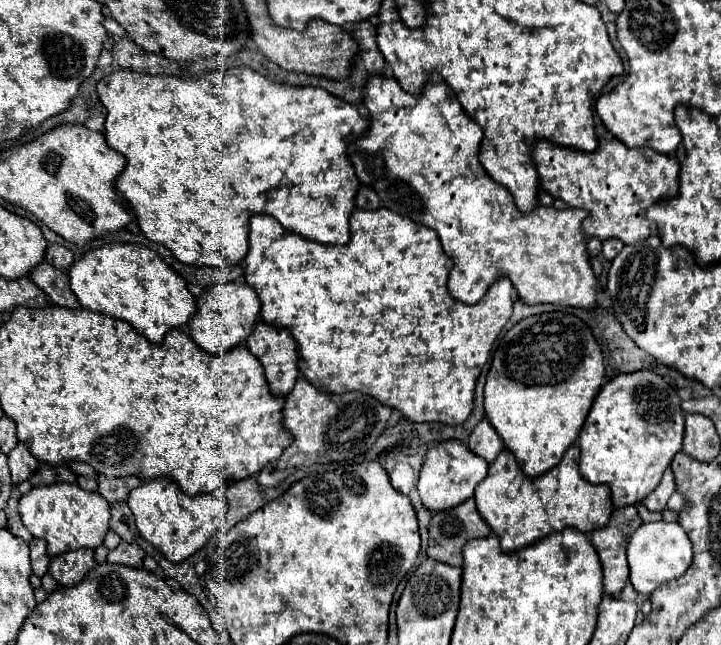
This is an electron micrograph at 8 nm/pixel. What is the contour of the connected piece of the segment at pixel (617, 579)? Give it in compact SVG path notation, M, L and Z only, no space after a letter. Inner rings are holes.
M635 506L615 508L605 528L591 532L591 542L603 566L603 584L609 596L617 596L629 580L627 568L627 538L641 526Z

